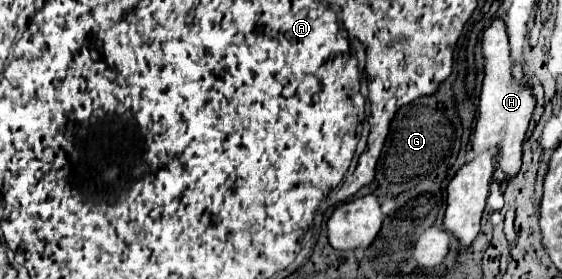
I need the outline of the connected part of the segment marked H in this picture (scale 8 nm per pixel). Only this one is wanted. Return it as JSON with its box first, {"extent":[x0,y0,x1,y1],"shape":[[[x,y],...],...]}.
{"extent":[443,16,535,250],"shape":[[[501,16],[493,18],[491,24],[483,32],[481,40],[483,52],[483,86],[477,104],[477,120],[475,120],[475,134],[471,142],[471,150],[475,158],[465,162],[455,176],[447,182],[447,208],[443,216],[443,228],[457,238],[459,248],[467,250],[475,236],[479,234],[481,212],[485,208],[485,198],[489,194],[489,186],[497,170],[505,174],[505,182],[515,178],[521,170],[523,158],[523,140],[531,124],[531,116],[535,110],[535,96],[533,86],[527,82],[527,76],[519,80],[513,76],[515,62],[511,58],[509,36]]]}

